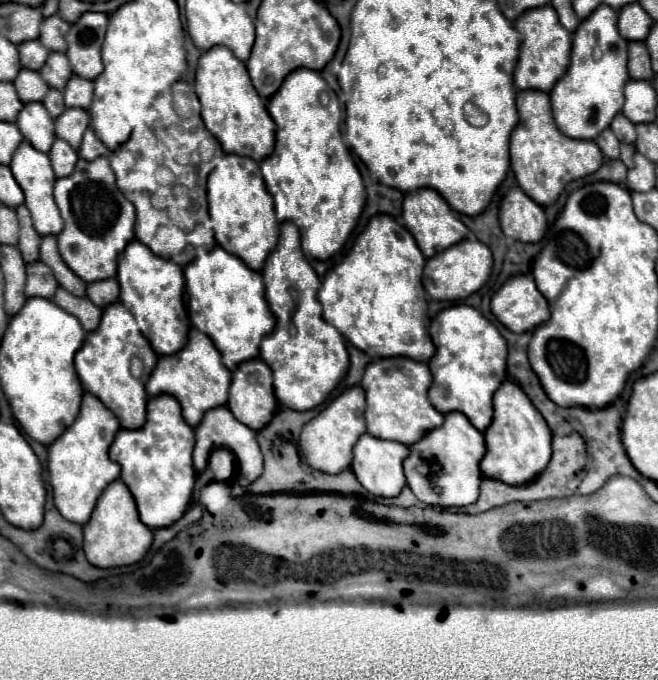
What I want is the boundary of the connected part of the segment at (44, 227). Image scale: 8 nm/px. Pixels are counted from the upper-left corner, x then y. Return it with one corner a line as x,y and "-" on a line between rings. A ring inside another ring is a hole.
22,141
22,145
14,151
14,157
12,157
12,163
10,163
10,171
14,175
14,179
18,181
20,189
24,191
24,205
30,209
30,215
32,215
32,221
34,221
34,229
38,229
40,235
58,235
62,229
64,229
64,221
58,213
58,207
54,203
54,197
52,197
52,189
54,189
54,171
52,171
52,165
50,165
50,159
46,153
42,151
36,151
28,141

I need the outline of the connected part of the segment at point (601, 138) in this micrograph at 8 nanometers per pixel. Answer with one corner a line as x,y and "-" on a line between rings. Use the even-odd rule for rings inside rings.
604,129
604,131
598,135
596,145
600,147
600,151
602,151
608,159
618,159
618,157
620,157
620,151
618,151
620,141
616,139
616,135
614,135
610,129

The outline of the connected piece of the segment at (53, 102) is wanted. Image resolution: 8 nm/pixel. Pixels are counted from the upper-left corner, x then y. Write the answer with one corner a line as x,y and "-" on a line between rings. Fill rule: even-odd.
50,89
48,95
46,95
46,99
44,99
42,103
46,105
48,113
50,113
54,119
66,109
66,105
64,105
64,97
62,97
62,91
58,91
58,89

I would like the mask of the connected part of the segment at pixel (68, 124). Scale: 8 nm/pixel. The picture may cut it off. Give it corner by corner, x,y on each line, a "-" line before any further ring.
66,109
56,121
56,137
70,143
74,151
80,149
82,135
90,125
90,115
84,109

